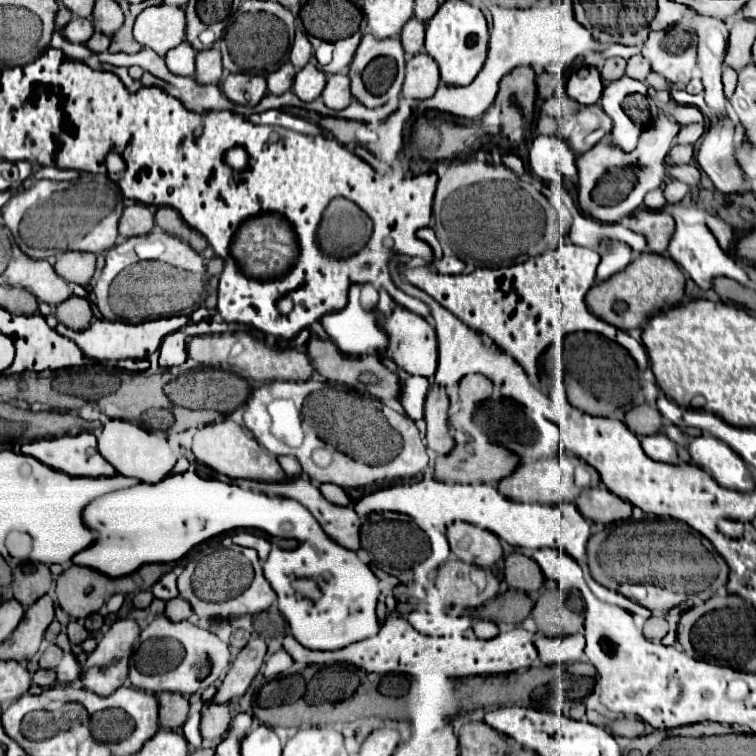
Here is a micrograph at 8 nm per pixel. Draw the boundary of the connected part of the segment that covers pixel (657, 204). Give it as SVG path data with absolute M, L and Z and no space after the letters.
M656 188L656 190L648 192L648 194L646 194L646 198L644 198L644 206L646 206L646 208L650 208L650 210L662 210L662 208L666 206L666 200L664 200L662 190L660 190L660 188Z

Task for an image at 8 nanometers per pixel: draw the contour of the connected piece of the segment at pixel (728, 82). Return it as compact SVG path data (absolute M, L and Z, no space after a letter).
M726 68L722 72L722 82L724 82L724 94L726 94L726 98L732 98L734 88L736 88L736 72L730 70L730 68Z

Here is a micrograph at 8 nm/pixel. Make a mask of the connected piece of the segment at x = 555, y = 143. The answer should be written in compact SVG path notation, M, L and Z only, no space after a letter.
M536 136L530 150L530 170L542 180L576 180L574 152L560 136Z

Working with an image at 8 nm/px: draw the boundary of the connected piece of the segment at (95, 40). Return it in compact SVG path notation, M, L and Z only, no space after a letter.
M94 32L92 38L86 42L88 50L94 50L94 54L100 54L100 52L106 52L108 46L110 46L110 38L100 34L100 32Z

